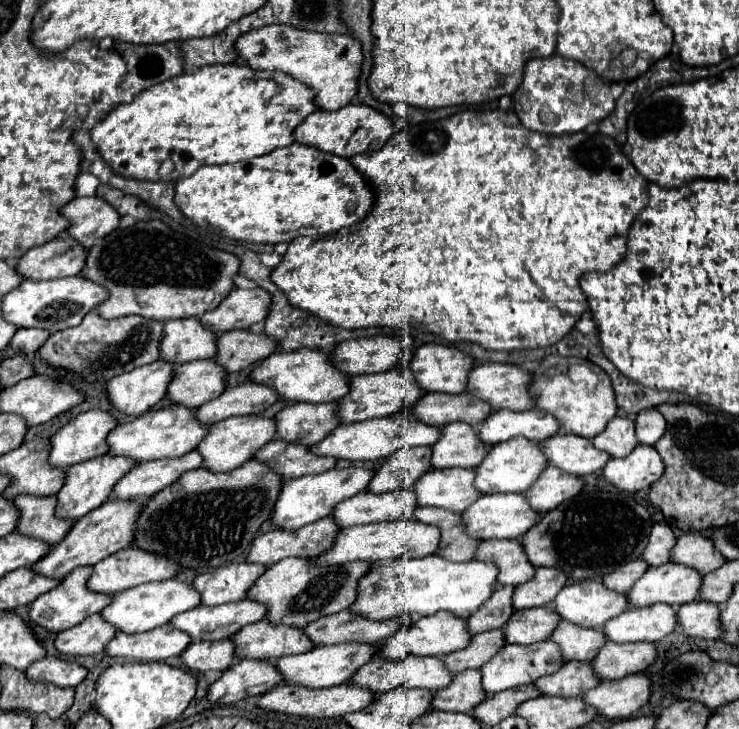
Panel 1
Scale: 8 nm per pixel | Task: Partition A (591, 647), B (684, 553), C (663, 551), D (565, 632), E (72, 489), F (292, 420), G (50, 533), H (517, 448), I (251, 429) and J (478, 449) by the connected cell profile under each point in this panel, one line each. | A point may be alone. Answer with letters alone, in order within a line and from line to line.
A D
B
C
E
F
G
H
I
J

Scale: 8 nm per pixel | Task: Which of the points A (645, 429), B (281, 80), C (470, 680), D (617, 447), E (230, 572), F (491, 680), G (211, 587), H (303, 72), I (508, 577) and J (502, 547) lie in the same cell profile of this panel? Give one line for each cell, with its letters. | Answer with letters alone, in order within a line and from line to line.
A
B
C
D
E G
F
H
I J

